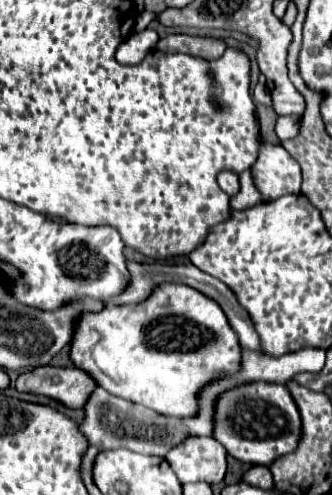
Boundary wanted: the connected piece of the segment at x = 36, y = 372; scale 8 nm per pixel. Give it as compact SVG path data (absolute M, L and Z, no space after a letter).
M38 367L20 373L16 379L16 389L20 393L44 395L70 409L84 407L94 385L94 379L76 367Z

